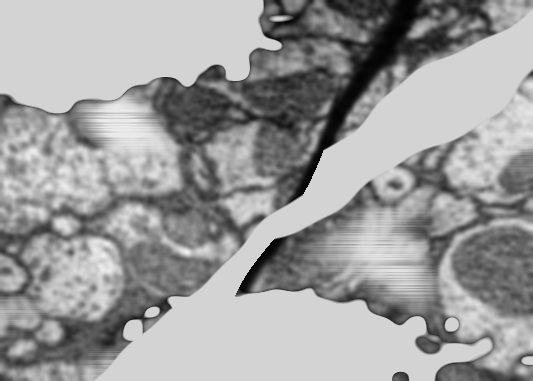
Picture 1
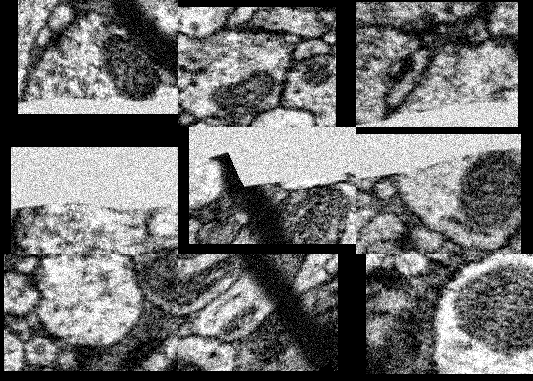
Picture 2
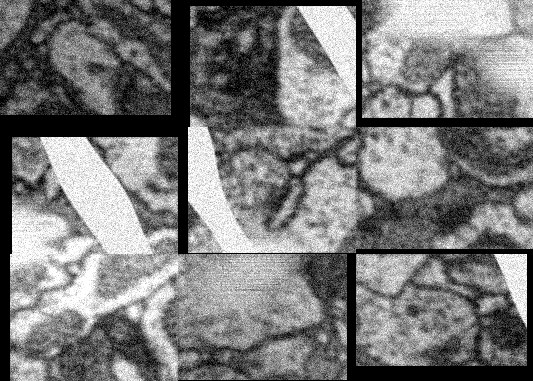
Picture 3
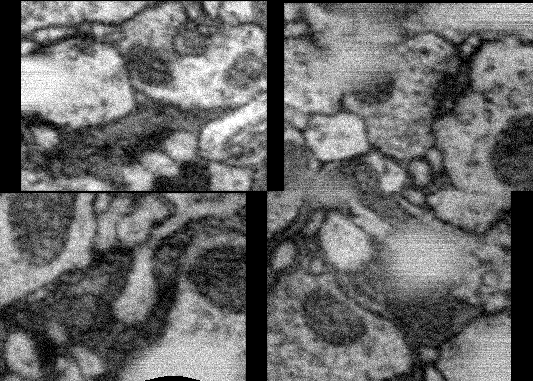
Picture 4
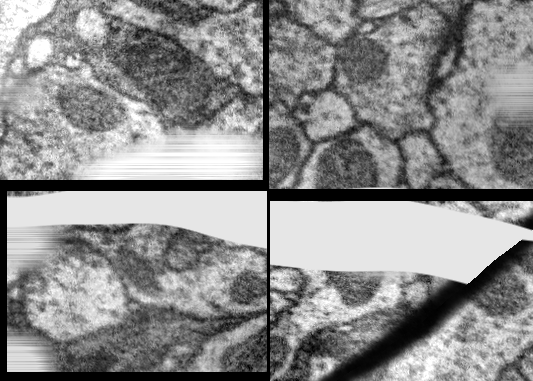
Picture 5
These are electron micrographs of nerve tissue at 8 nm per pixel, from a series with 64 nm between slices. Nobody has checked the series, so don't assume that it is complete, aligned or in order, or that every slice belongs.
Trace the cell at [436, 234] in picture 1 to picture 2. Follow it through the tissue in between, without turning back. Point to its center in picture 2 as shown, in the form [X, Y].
[423, 239]

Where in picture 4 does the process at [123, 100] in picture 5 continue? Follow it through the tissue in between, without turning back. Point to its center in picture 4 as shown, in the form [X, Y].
[306, 341]

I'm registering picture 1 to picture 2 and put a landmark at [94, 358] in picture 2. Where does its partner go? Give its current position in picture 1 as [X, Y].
[77, 331]

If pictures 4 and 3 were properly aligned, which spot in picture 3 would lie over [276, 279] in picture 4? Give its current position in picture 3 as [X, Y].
[8, 87]

